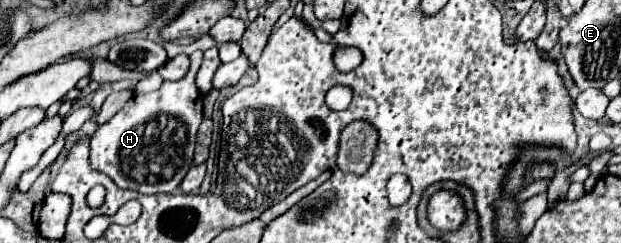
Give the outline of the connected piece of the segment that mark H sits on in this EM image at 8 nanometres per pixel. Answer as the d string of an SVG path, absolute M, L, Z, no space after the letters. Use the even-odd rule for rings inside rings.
M202 51L190 55L190 71L180 81L164 81L160 89L134 95L106 125L100 125L90 139L90 167L106 173L120 189L132 189L144 195L174 193L186 177L196 133L202 123L202 93L196 87L196 73L202 63Z

